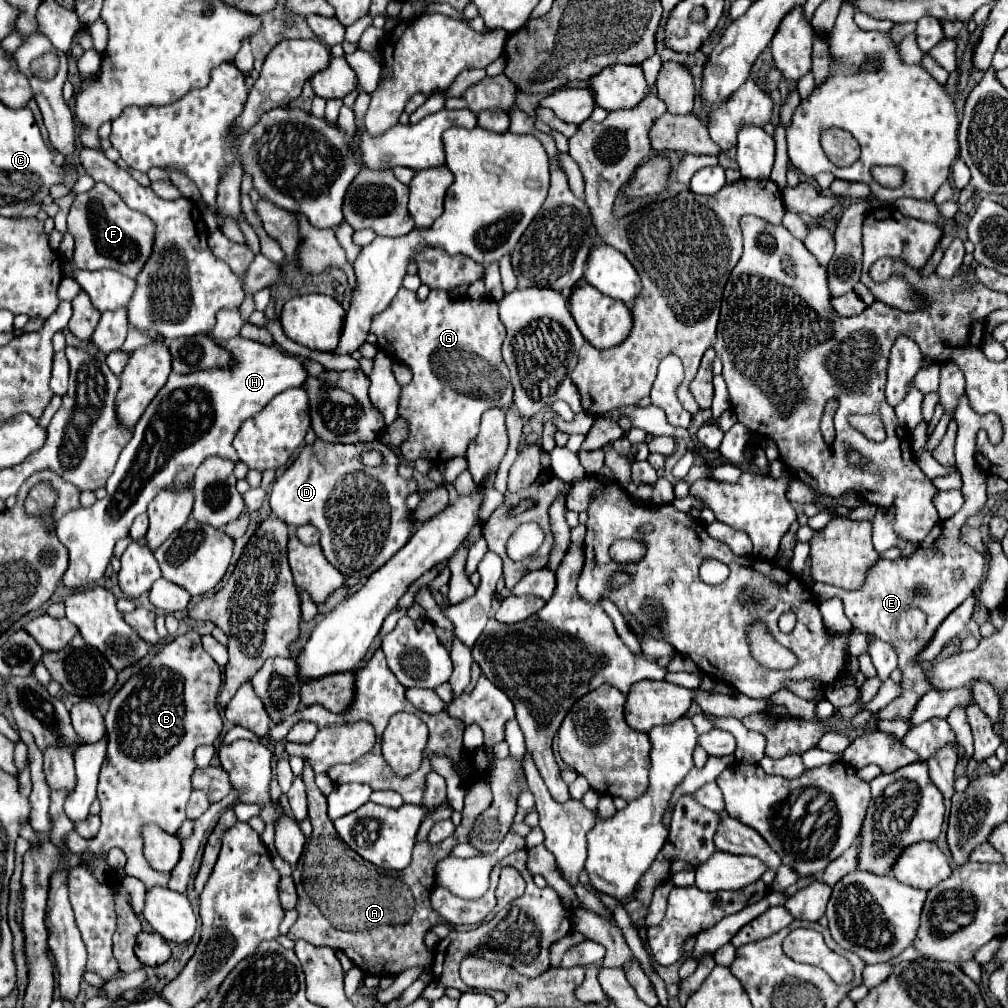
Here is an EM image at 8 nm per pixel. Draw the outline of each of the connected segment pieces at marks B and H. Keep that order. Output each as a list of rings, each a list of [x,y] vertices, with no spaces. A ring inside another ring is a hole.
[[[189,631],[181,637],[175,637],[175,641],[167,643],[157,657],[149,663],[147,669],[143,669],[139,675],[131,677],[111,699],[109,709],[105,713],[105,725],[107,725],[107,757],[99,773],[99,789],[97,797],[101,801],[101,829],[93,839],[81,839],[75,830],[71,831],[67,845],[69,851],[79,855],[81,863],[97,875],[99,883],[108,882],[110,867],[105,861],[109,849],[121,847],[128,857],[126,873],[140,879],[146,891],[153,885],[167,885],[169,875],[155,871],[147,859],[143,857],[143,843],[139,837],[139,829],[145,823],[155,823],[167,833],[177,833],[185,817],[185,805],[191,795],[191,773],[195,769],[193,763],[193,751],[199,745],[211,745],[221,735],[223,719],[219,715],[219,709],[215,705],[217,693],[221,687],[221,671],[219,665],[203,651],[201,637],[195,631]],[[89,851],[93,855],[93,861],[85,861],[83,853]]]
[[[235,337],[223,343],[227,351],[233,355],[233,365],[229,369],[207,369],[207,371],[197,371],[197,373],[171,373],[163,389],[155,395],[155,399],[149,403],[147,411],[141,415],[133,429],[131,441],[125,445],[121,451],[121,457],[115,465],[115,471],[111,474],[106,484],[107,494],[101,501],[97,501],[89,509],[75,509],[69,511],[65,517],[59,519],[57,523],[57,537],[59,541],[69,549],[69,567],[63,575],[61,585],[69,589],[85,589],[85,585],[97,583],[113,555],[113,547],[121,537],[129,535],[131,523],[137,515],[145,513],[157,491],[169,489],[169,487],[191,487],[193,475],[197,467],[211,455],[231,459],[237,463],[237,453],[233,451],[233,437],[241,423],[247,417],[253,417],[257,411],[261,411],[277,393],[291,389],[291,387],[301,387],[307,379],[307,371],[303,367],[303,361],[299,357],[285,355],[279,351],[275,345],[261,345],[251,339]]]

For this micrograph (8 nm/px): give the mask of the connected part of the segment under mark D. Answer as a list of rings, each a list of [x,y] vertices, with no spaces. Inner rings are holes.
[[[317,439],[313,445],[305,445],[295,463],[287,467],[285,473],[275,481],[269,499],[271,509],[287,525],[315,525],[321,533],[321,547],[327,561],[343,575],[367,577],[383,567],[415,531],[415,521],[411,519],[413,511],[407,507],[407,497],[417,493],[417,483],[401,479],[397,475],[397,465],[397,453],[381,441],[341,445]],[[363,447],[379,447],[385,459],[383,465],[361,465],[359,455]],[[355,521],[359,521],[359,525],[355,525]],[[357,527],[361,533],[357,533]],[[371,541],[375,541],[373,551],[369,551]]]

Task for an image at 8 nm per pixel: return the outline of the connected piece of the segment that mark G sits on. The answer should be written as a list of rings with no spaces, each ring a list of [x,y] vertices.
[[[401,287],[399,293],[397,293],[397,295],[393,297],[393,301],[389,303],[389,307],[387,307],[385,311],[381,311],[379,315],[373,317],[371,333],[375,333],[375,337],[377,337],[377,347],[379,347],[379,349],[383,349],[389,357],[395,355],[395,357],[397,357],[399,361],[403,361],[403,363],[411,369],[411,373],[413,373],[411,383],[401,389],[401,399],[399,399],[399,417],[405,419],[407,425],[409,425],[409,435],[407,435],[407,439],[399,445],[401,455],[403,455],[405,461],[417,461],[417,459],[449,461],[449,459],[453,459],[453,457],[457,457],[457,455],[465,455],[469,441],[475,439],[475,435],[479,433],[479,419],[481,419],[481,415],[483,415],[487,409],[491,409],[491,407],[501,407],[505,413],[511,409],[511,405],[513,405],[513,385],[511,385],[511,379],[509,379],[509,369],[507,369],[507,365],[505,365],[503,359],[501,359],[501,345],[503,345],[503,341],[505,341],[505,327],[503,327],[503,323],[499,321],[497,303],[495,303],[491,297],[483,297],[483,299],[479,299],[479,301],[475,301],[475,299],[471,299],[471,297],[453,299],[453,297],[449,297],[445,291],[431,291],[429,297],[427,297],[425,301],[421,301],[415,291],[409,291],[409,289]]]

